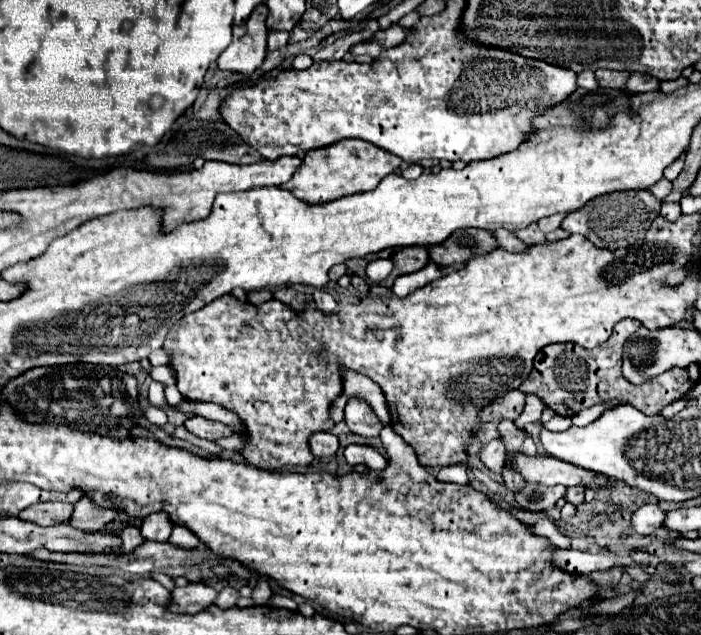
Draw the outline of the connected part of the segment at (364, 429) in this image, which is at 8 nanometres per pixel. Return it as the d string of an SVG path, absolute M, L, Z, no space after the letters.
M349 399L345 407L345 423L351 433L361 435L365 439L379 437L379 431L385 427L379 423L373 409L361 399Z

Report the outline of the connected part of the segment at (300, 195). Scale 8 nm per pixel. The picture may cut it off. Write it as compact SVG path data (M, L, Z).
M345 139L339 143L333 143L325 149L309 151L303 159L303 165L297 169L291 181L281 185L281 189L291 191L299 201L305 203L329 203L335 199L341 199L345 195L355 195L363 191L371 191L379 185L383 177L389 173L395 173L401 165L399 157L393 157L391 153L385 153L383 149L377 149L375 145L361 141L361 139Z

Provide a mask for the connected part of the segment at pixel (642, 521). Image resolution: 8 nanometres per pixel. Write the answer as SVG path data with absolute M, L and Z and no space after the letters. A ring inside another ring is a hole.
M643 505L633 513L631 525L637 535L653 535L663 523L665 513L657 505Z

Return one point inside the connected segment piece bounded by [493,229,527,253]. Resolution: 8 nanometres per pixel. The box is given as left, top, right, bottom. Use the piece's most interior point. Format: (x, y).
(505, 240)

